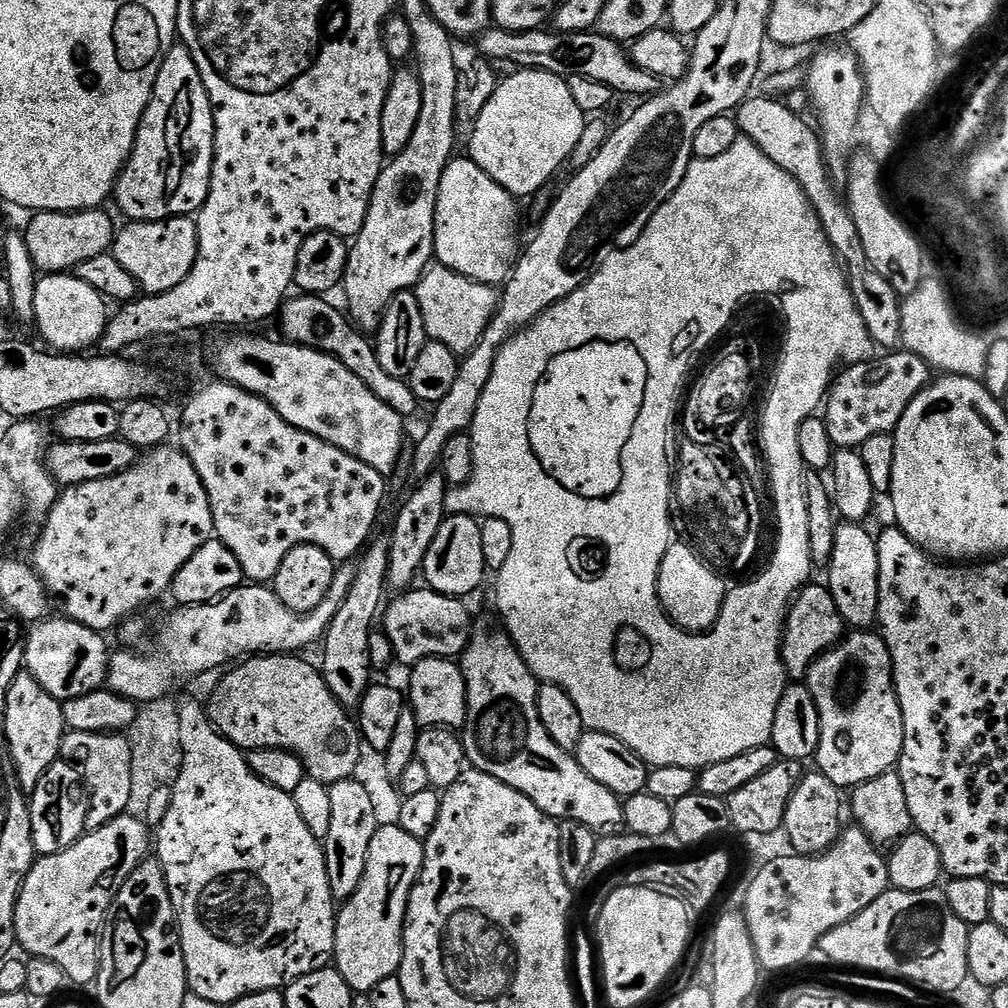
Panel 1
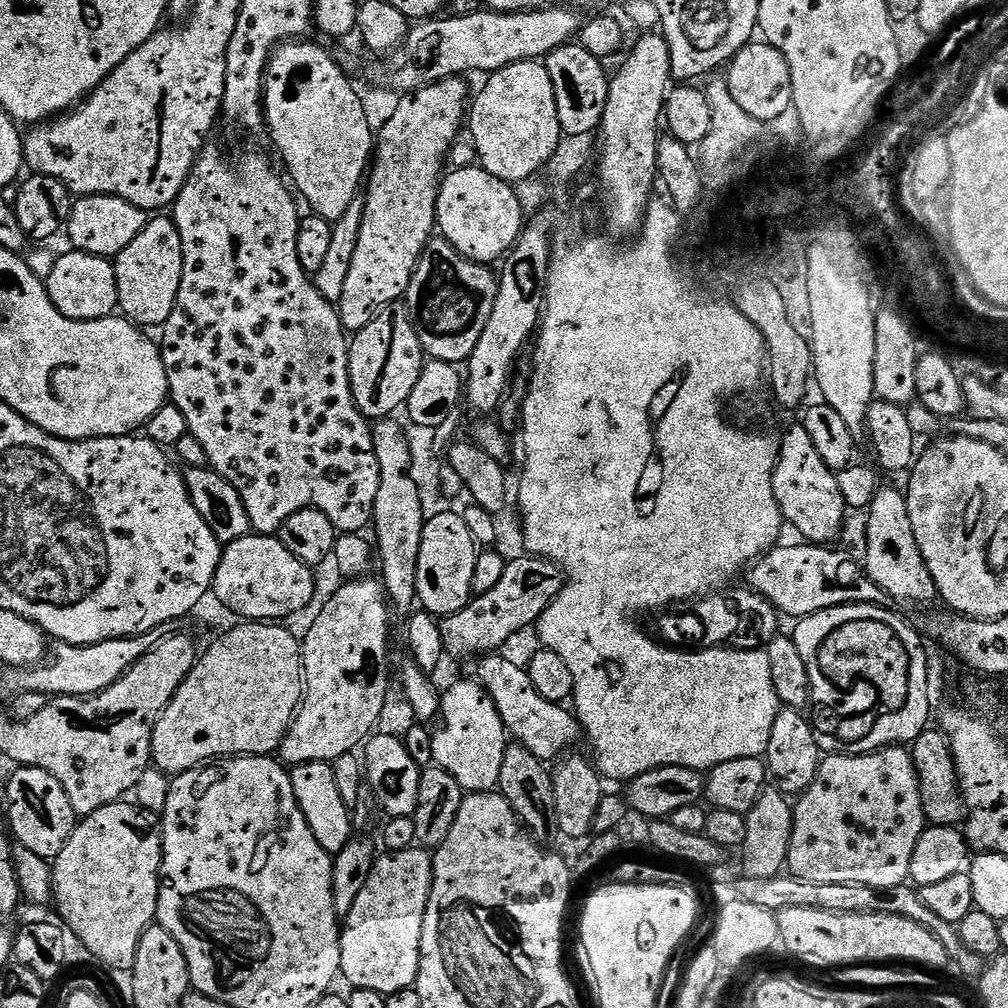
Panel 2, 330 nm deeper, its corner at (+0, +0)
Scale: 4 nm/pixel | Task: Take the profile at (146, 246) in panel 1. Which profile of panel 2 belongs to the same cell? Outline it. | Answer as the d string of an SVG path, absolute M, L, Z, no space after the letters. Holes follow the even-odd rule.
M164 214L149 219L142 234L114 257L114 263L120 295L119 311L140 326L164 325L174 310L182 286L184 246L176 223Z

